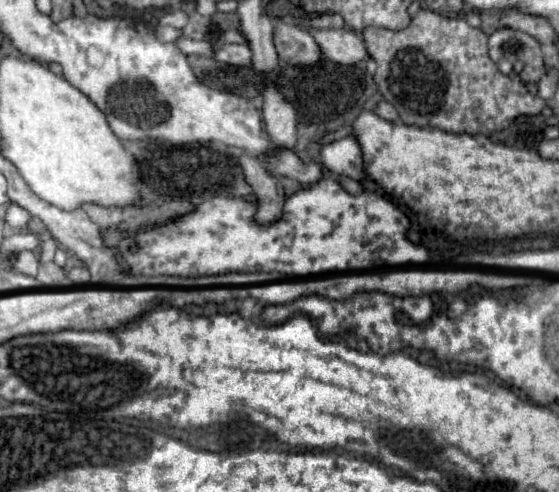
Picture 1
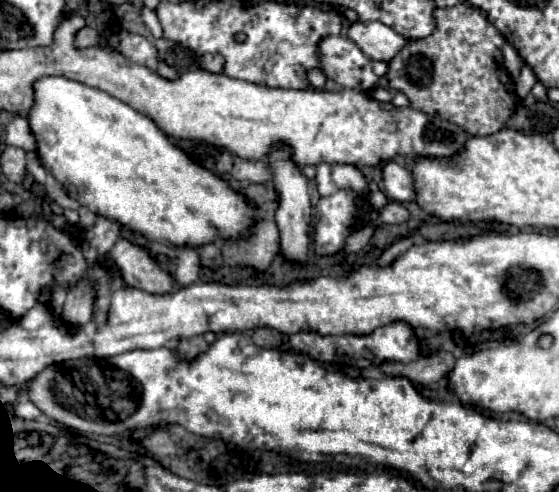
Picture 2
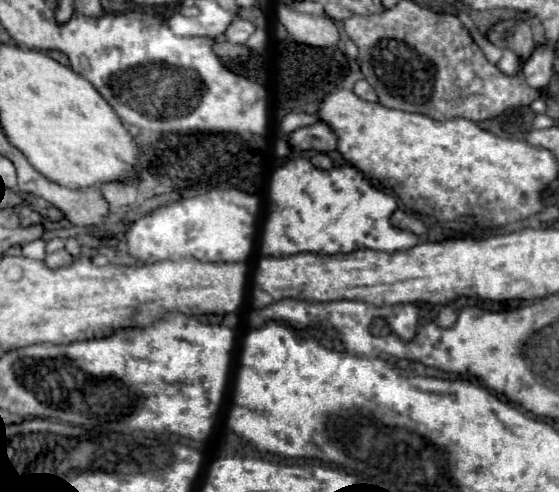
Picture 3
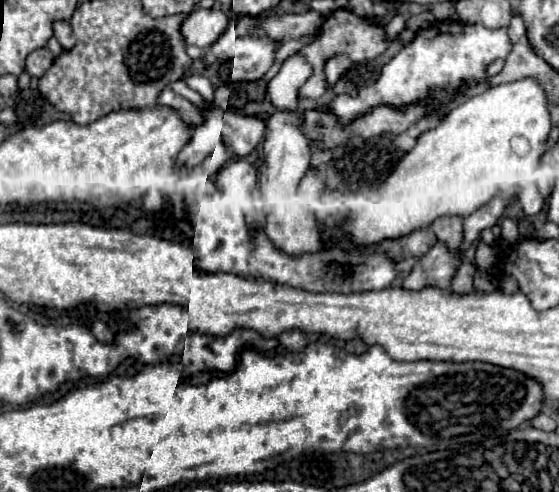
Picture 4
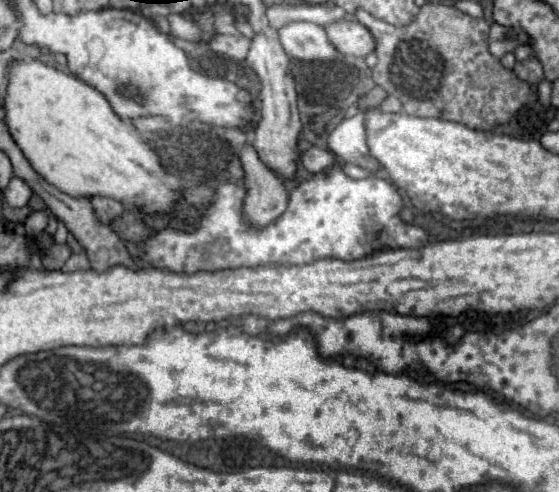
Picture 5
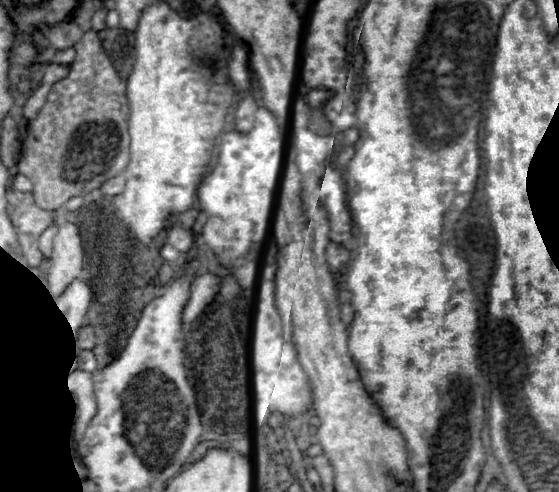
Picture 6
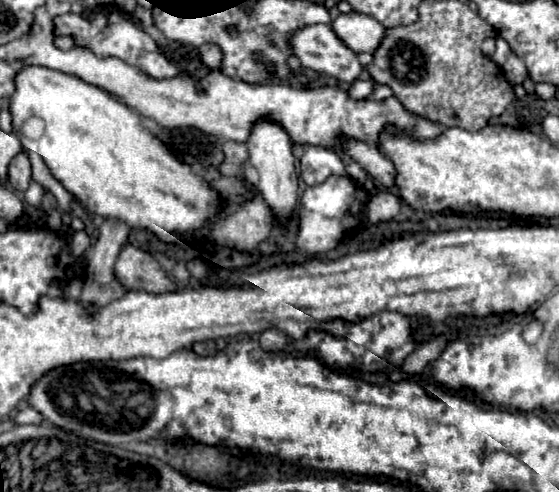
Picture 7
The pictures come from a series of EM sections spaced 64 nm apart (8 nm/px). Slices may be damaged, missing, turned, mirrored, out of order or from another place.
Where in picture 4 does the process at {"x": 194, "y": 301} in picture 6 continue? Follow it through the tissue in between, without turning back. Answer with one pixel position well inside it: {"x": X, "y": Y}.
{"x": 291, "y": 228}

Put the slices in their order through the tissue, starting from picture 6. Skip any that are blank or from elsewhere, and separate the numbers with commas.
6, 3, 1, 5, 4, 7, 2

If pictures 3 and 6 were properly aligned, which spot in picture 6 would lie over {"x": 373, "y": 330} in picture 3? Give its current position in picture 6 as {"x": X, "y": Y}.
{"x": 326, "y": 127}

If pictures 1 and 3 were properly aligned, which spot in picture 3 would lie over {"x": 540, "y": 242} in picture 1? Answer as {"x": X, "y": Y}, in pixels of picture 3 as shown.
{"x": 531, "y": 224}

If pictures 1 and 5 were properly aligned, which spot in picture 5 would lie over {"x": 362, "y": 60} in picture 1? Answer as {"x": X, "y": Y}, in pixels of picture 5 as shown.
{"x": 362, "y": 50}

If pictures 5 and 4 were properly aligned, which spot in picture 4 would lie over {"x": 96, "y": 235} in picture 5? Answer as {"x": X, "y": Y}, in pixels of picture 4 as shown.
{"x": 455, "y": 247}

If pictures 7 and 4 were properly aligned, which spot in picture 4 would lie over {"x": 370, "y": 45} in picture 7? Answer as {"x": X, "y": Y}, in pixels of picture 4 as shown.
{"x": 185, "y": 40}

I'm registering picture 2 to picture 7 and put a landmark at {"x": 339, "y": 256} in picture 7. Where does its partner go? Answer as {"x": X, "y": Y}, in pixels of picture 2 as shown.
{"x": 349, "y": 263}

